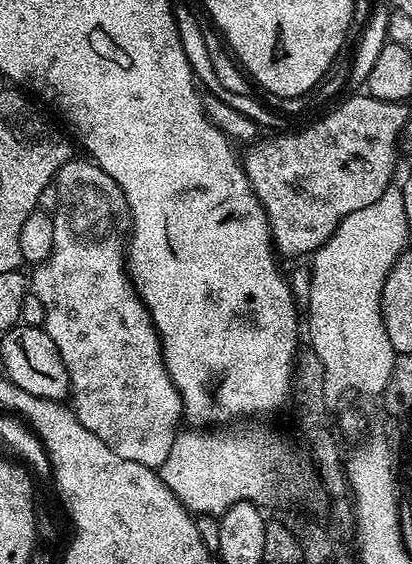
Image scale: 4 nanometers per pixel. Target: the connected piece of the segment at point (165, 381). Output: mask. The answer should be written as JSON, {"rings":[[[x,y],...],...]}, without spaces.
{"rings":[[[70,159],[57,172],[55,178],[57,210],[52,210],[51,213],[53,226],[55,227],[53,250],[46,261],[42,261],[40,265],[32,270],[31,291],[39,297],[39,302],[43,303],[43,311],[45,312],[44,331],[47,335],[51,335],[51,343],[55,343],[55,347],[59,347],[59,355],[63,359],[63,367],[67,367],[71,408],[76,413],[79,423],[83,423],[83,427],[87,427],[87,431],[91,431],[91,435],[95,435],[111,451],[115,451],[115,455],[119,455],[123,459],[131,459],[131,463],[143,463],[149,469],[157,469],[163,463],[163,459],[167,459],[167,451],[171,451],[171,443],[179,432],[177,424],[182,424],[183,421],[181,392],[175,387],[175,383],[165,366],[165,360],[161,354],[161,341],[157,338],[157,329],[153,325],[153,320],[149,318],[147,307],[141,302],[141,296],[137,294],[137,290],[133,287],[133,282],[129,279],[127,249],[123,244],[123,237],[117,234],[117,224],[121,220],[124,222],[127,217],[123,191],[119,187],[119,183],[115,183],[115,179],[111,179],[111,175],[107,175],[98,165],[94,165],[92,160],[84,160],[76,161],[76,159]]]}

